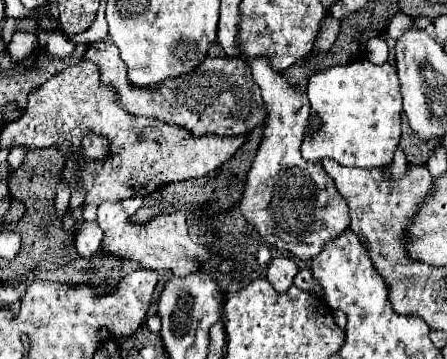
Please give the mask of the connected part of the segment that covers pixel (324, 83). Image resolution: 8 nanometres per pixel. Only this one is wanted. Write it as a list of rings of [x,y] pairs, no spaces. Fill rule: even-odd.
[[[356,61],[314,73],[308,79],[308,99],[312,105],[312,119],[320,127],[302,143],[302,157],[306,161],[318,163],[328,157],[340,165],[362,169],[376,169],[392,163],[394,149],[400,143],[402,115],[400,81],[394,65]]]

